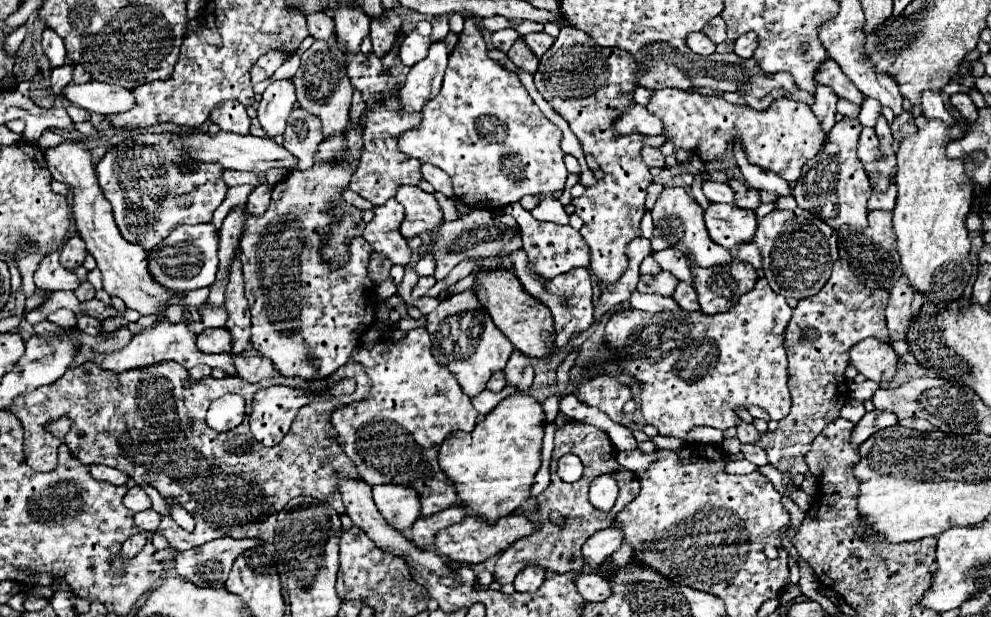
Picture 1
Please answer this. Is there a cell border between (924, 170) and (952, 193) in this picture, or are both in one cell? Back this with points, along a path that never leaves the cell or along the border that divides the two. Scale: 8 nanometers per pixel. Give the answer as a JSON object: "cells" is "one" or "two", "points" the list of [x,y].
{"cells":"one","points":[[924,185],[941,188]]}

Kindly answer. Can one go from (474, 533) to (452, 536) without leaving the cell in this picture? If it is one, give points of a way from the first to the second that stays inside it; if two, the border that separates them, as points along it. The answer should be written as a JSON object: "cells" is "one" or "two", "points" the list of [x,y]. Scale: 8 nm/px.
{"cells":"one","points":[[463,533]]}

